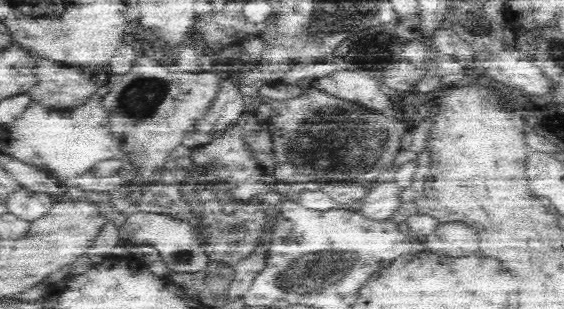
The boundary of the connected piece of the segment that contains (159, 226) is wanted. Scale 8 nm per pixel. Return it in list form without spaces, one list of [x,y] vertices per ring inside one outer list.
[[[138,211],[136,214],[128,215],[125,224],[119,226],[118,230],[120,239],[128,242],[131,240],[132,247],[136,244],[149,244],[149,246],[155,247],[165,265],[175,271],[197,273],[203,271],[208,265],[206,254],[193,239],[194,232],[185,220]]]

